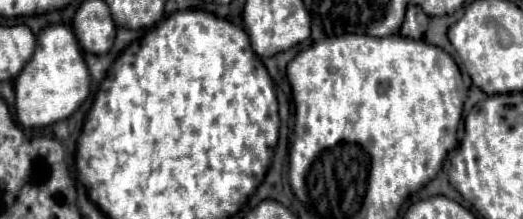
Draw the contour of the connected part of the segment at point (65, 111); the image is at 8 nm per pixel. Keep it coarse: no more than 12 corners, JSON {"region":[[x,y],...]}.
{"region":[[46,26],[16,78],[16,116],[42,128],[88,96],[72,28]]}

